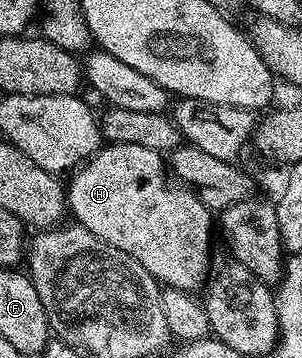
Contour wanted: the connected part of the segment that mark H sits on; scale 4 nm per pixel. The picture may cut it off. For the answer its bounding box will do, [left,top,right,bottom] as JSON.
[68,142,212,293]

